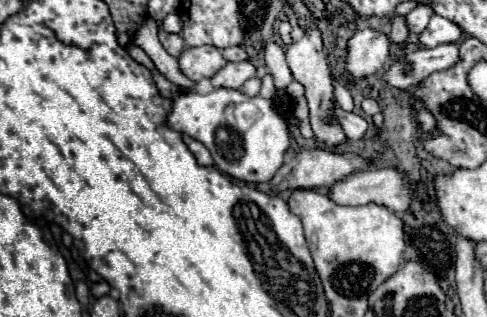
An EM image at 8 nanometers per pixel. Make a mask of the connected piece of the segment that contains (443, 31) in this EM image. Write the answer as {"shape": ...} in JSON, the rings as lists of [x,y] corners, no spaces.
{"shape":[[[432,16],[428,28],[420,34],[420,42],[426,48],[434,48],[438,44],[448,44],[448,42],[458,42],[462,38],[462,30],[460,26],[456,26],[454,22],[442,18],[442,16]]]}

